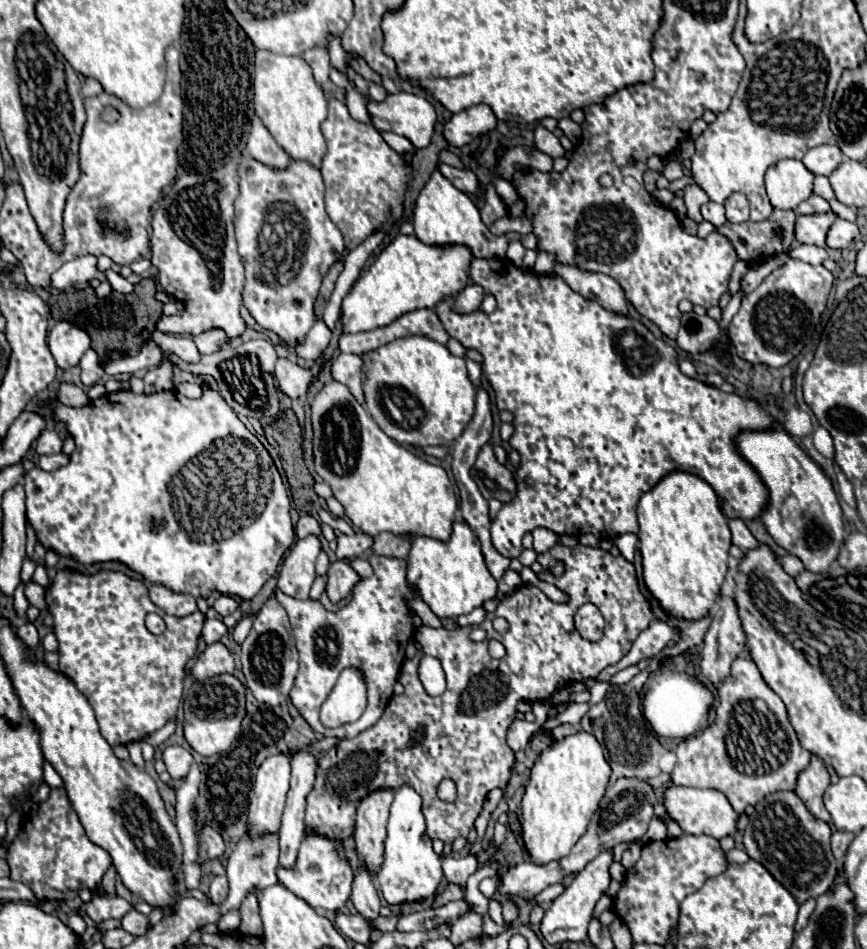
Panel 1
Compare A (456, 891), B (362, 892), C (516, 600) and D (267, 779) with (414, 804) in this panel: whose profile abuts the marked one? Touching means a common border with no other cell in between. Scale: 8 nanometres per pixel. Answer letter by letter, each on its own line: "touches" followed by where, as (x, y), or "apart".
A: touches (437, 891)
B: touches (376, 881)
C: touches (421, 806)
D: apart

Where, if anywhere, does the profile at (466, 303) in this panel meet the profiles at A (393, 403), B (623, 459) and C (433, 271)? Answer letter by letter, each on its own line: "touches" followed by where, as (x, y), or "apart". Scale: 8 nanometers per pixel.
A: apart
B: touches (462, 312)
C: touches (461, 290)

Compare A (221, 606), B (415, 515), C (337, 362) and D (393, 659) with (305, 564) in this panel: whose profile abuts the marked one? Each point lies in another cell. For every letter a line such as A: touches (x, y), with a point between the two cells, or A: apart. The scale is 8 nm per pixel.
A: apart
B: apart
C: apart
D: touches (291, 597)

